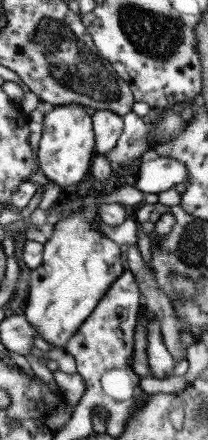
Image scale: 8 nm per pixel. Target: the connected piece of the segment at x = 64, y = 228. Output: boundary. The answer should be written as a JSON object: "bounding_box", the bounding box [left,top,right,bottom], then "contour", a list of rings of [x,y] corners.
{"bounding_box":[23,205,126,349],"contour":[[[72,205],[58,208],[64,216],[54,226],[52,238],[43,245],[41,266],[32,270],[28,304],[23,314],[52,349],[65,349],[70,337],[76,335],[84,320],[96,309],[110,284],[126,274],[120,246],[104,237],[100,229],[95,231],[95,223],[100,221],[95,209],[77,211],[69,206]]]}

